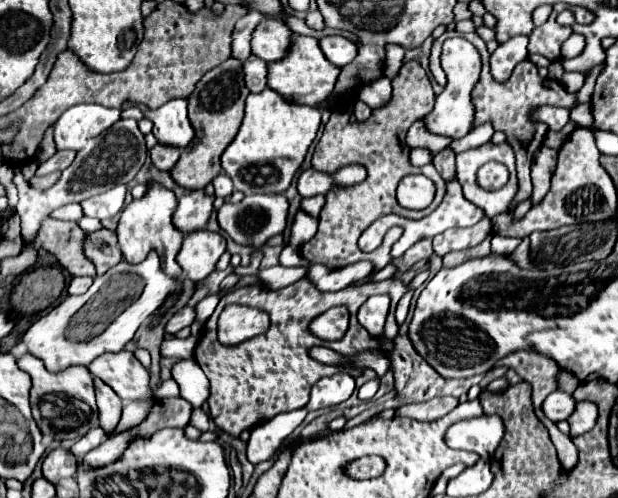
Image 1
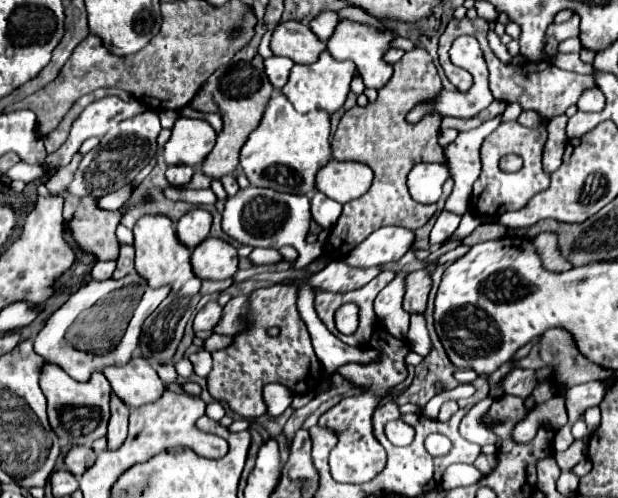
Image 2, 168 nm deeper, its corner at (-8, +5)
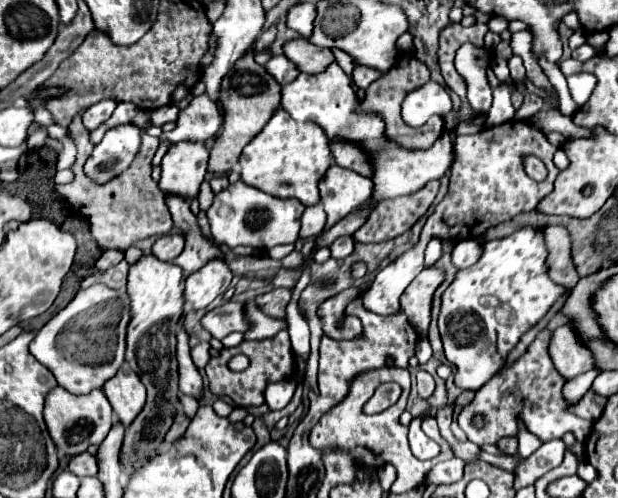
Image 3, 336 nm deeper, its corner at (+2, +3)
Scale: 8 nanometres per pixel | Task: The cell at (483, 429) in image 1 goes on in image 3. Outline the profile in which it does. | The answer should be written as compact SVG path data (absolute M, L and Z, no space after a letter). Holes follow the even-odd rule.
M543 329L537 339L527 347L525 355L521 355L511 367L503 367L497 375L493 375L479 393L479 397L475 395L473 403L469 403L469 407L465 407L457 421L461 425L461 429L467 433L467 439L473 441L475 445L483 447L485 443L497 443L503 437L517 437L519 435L519 419L525 423L525 429L533 435L537 435L543 443L551 441L551 439L561 439L567 431L571 431L577 441L585 441L591 433L593 423L585 421L573 413L569 413L569 409L573 407L573 403L569 403L563 397L563 385L565 385L565 377L555 369L551 355L549 355L549 341L551 341L553 331ZM473 417L483 417L483 427L475 427L473 425Z

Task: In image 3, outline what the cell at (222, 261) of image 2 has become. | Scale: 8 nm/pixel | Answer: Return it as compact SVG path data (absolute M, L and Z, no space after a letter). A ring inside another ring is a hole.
M209 263L201 271L193 273L185 281L185 301L193 309L205 309L217 295L223 295L233 279L227 263Z

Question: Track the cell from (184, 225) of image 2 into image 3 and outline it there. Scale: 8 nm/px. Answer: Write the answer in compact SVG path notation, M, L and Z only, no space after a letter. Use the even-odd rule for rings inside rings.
M171 235L171 237L159 237L151 249L151 253L161 259L161 261L173 261L179 253L181 247L185 243L181 243L181 235Z

